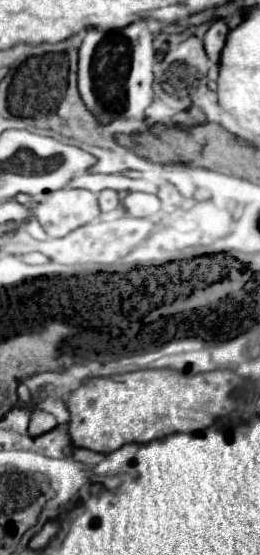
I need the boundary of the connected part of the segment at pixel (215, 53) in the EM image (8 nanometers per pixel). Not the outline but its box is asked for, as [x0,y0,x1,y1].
[204,19,228,63]

